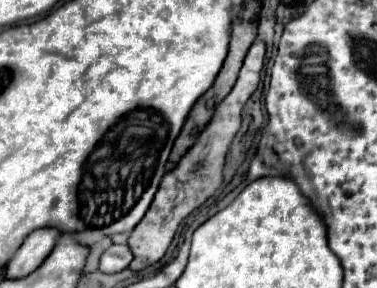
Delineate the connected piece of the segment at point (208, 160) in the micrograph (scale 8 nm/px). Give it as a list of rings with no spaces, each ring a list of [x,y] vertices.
[[[256,40],[246,54],[246,60],[240,68],[238,82],[234,84],[230,96],[226,96],[226,100],[222,100],[214,108],[214,116],[212,116],[210,124],[198,134],[194,146],[180,158],[178,166],[174,166],[170,172],[164,174],[162,184],[160,184],[150,208],[148,208],[146,216],[142,218],[142,224],[138,224],[138,228],[134,228],[134,232],[130,234],[128,244],[134,252],[134,260],[130,264],[132,270],[142,270],[142,268],[158,262],[166,254],[182,218],[186,214],[190,214],[192,210],[196,210],[198,206],[202,206],[220,188],[220,184],[224,180],[222,170],[224,170],[224,162],[226,162],[226,152],[228,152],[236,132],[240,130],[242,108],[244,108],[246,100],[258,88],[260,70],[264,64],[264,54],[266,54],[266,42]]]

